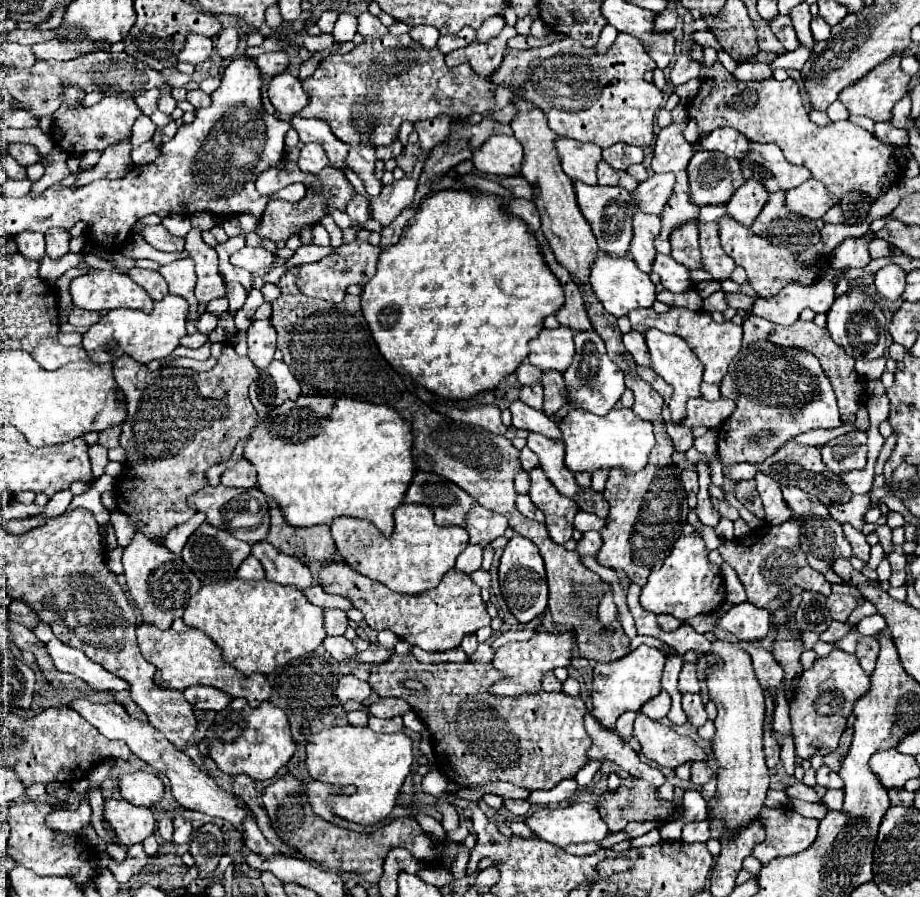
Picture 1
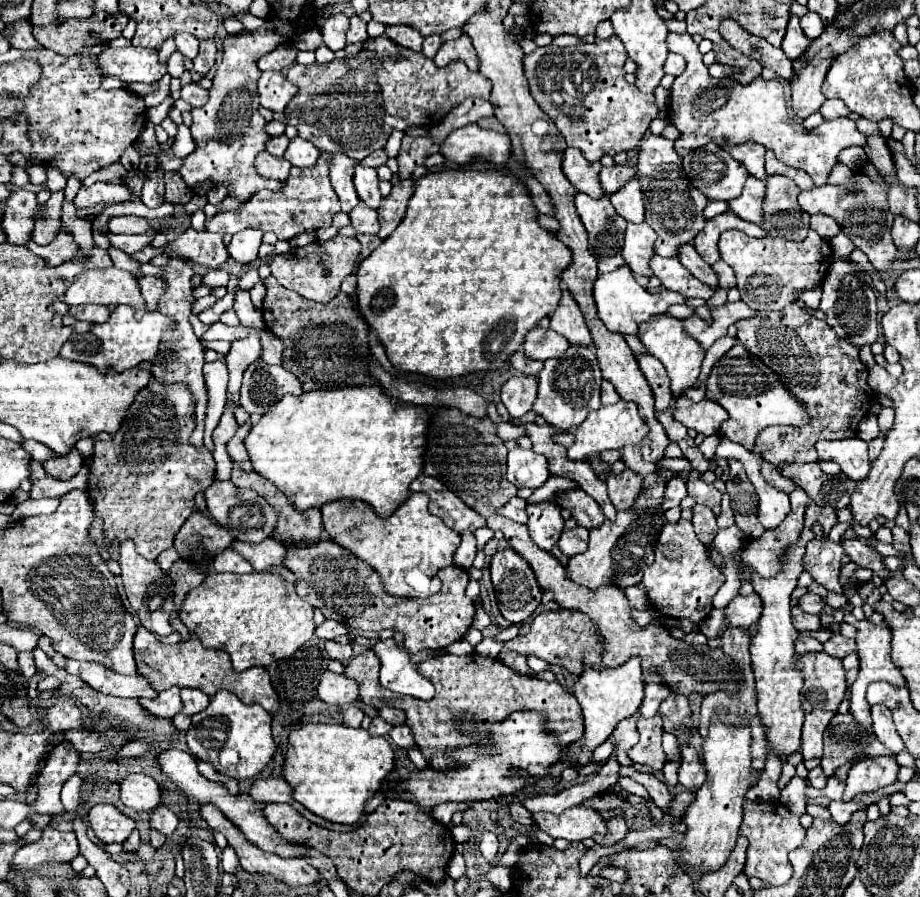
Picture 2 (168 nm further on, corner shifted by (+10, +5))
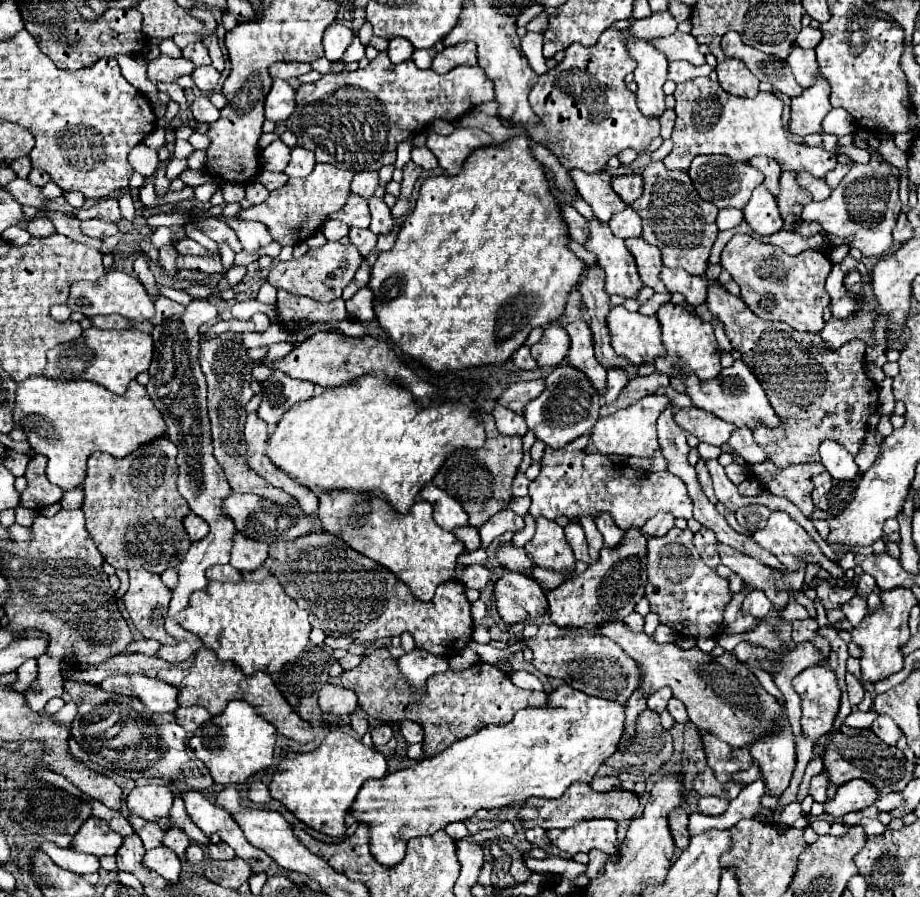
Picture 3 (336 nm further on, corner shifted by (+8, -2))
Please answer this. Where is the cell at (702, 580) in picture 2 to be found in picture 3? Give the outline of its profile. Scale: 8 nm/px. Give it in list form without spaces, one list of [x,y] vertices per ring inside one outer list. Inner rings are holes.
[[[672,527],[666,535],[662,537],[652,537],[648,541],[648,583],[646,583],[646,599],[650,601],[650,611],[658,615],[660,623],[676,629],[678,633],[686,635],[686,637],[712,637],[716,633],[720,633],[722,629],[722,613],[724,613],[724,605],[728,603],[728,581],[722,579],[712,567],[708,567],[702,557],[698,555],[698,551],[694,549],[692,543],[694,533],[690,529],[678,529]]]

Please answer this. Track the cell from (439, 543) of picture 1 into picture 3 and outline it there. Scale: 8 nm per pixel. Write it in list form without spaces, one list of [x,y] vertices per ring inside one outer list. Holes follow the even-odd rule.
[[[332,491],[322,493],[318,517],[324,531],[340,537],[354,551],[390,569],[420,601],[430,601],[440,583],[454,579],[456,557],[464,551],[462,541],[454,533],[444,531],[432,517],[432,505],[418,499],[408,513],[392,511],[382,493]]]

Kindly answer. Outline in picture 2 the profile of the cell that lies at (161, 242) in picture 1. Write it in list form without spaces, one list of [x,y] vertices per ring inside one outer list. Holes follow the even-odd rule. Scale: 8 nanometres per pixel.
[[[122,216],[122,218],[108,220],[108,230],[114,234],[144,234],[148,228],[150,228],[150,222],[146,218]]]

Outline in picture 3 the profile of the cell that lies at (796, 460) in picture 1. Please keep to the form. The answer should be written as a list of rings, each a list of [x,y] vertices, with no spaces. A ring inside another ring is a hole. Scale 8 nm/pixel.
[[[828,473],[814,475],[812,483],[814,483],[812,491],[814,505],[824,513],[828,513],[830,517],[842,513],[856,493],[856,481],[838,481]]]

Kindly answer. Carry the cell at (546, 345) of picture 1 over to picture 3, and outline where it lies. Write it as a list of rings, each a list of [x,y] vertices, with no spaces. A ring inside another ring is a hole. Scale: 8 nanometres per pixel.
[[[550,323],[544,331],[544,337],[530,347],[530,353],[540,367],[556,367],[566,357],[568,345],[570,339],[564,329],[560,329],[560,323]]]

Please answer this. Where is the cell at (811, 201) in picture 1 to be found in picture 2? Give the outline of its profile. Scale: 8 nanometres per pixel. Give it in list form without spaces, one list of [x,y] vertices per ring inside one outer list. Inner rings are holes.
[[[856,174],[854,182],[856,182],[856,190],[850,190],[844,184],[842,186],[826,184],[826,186],[814,188],[814,190],[800,192],[798,204],[808,214],[826,214],[826,216],[834,218],[840,224],[840,230],[844,234],[850,232],[848,234],[850,240],[854,242],[856,248],[860,248],[868,256],[872,266],[876,270],[884,270],[884,268],[888,268],[888,264],[892,260],[898,258],[898,248],[894,246],[894,242],[890,238],[890,226],[894,222],[894,216],[888,210],[888,188],[892,182],[886,178],[870,180],[866,174]]]

